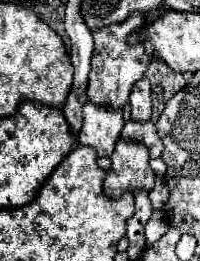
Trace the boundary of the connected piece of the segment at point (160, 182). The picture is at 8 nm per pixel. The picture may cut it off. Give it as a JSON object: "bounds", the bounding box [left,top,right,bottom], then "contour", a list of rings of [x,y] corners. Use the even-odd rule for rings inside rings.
{"bounds":[150,178,168,210],"contour":[[[158,178],[158,180],[156,180],[156,186],[154,186],[154,190],[150,192],[150,200],[152,200],[154,210],[164,208],[164,204],[166,204],[166,200],[168,200],[168,188],[166,188],[164,178]]]}

